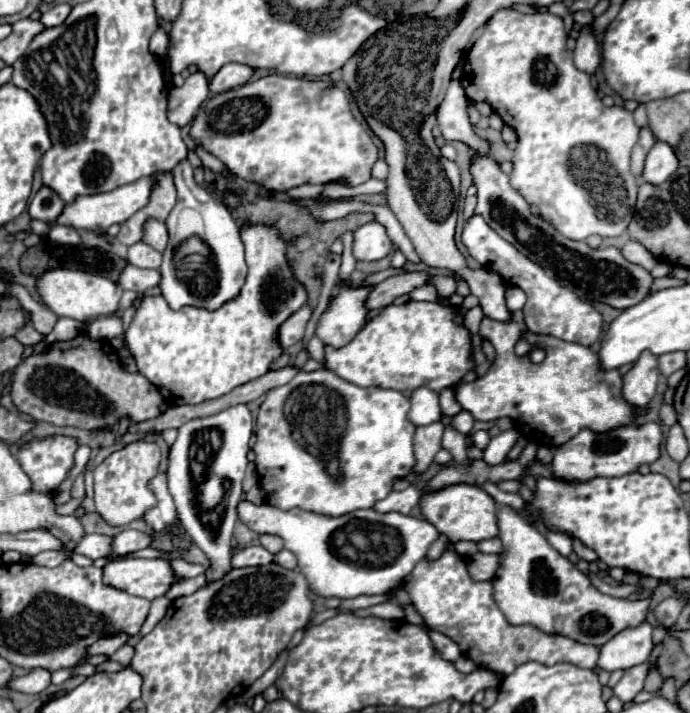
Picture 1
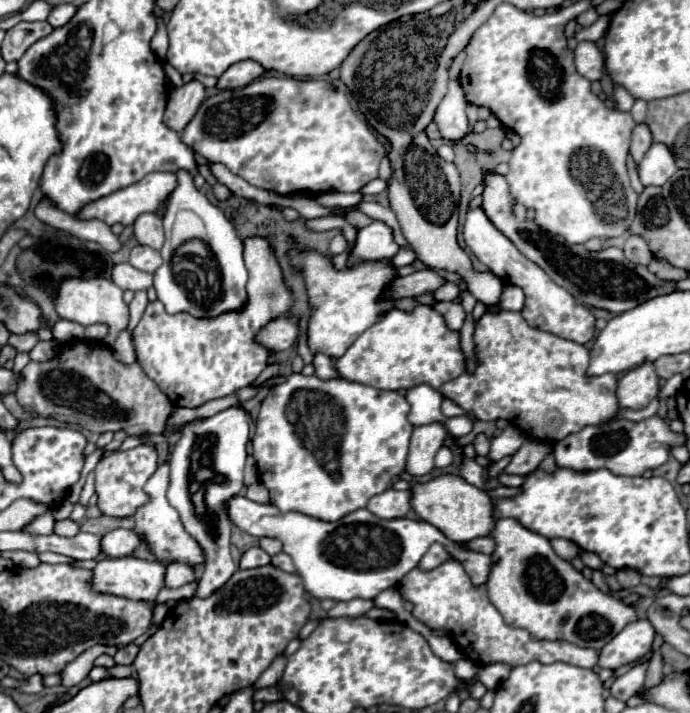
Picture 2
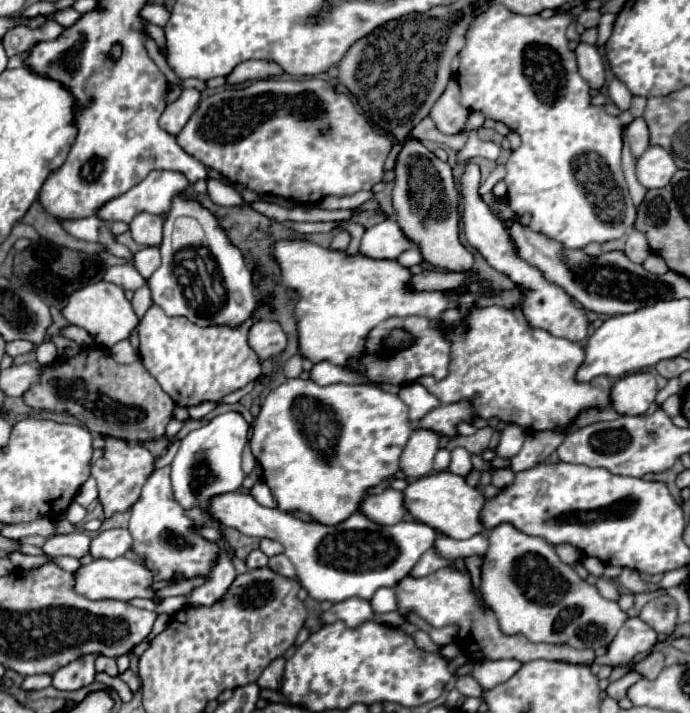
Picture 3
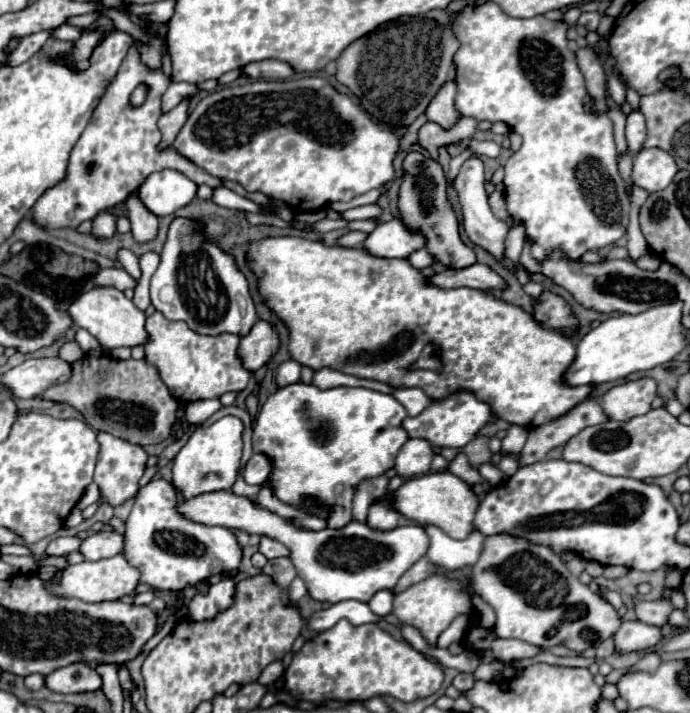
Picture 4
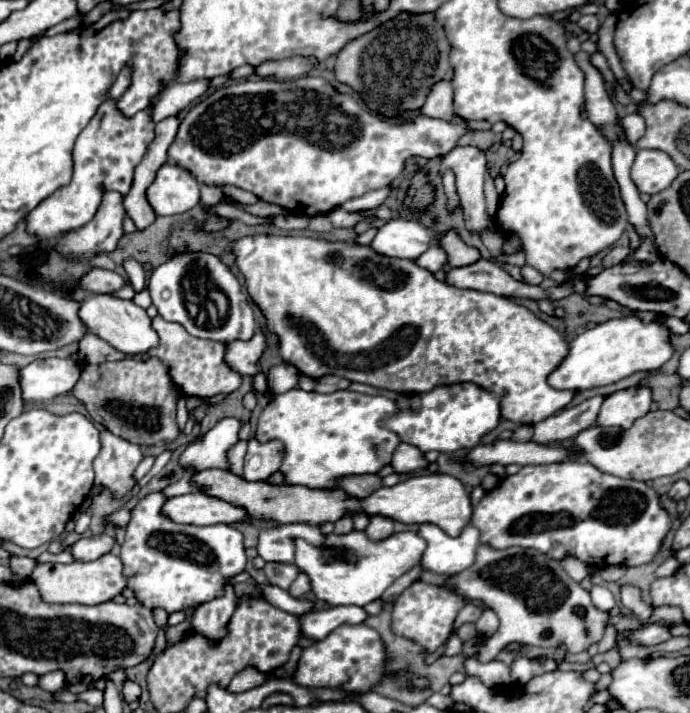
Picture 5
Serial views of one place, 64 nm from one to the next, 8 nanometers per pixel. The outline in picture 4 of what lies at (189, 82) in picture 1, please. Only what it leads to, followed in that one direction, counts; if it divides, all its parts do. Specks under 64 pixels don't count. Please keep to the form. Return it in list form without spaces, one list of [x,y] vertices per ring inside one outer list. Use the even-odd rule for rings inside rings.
[[[184,100],[184,104],[178,104],[176,108],[172,108],[172,112],[164,112],[158,120],[158,128],[162,132],[162,146],[170,146],[174,142],[174,138],[178,136],[178,132],[182,130],[182,126],[188,120],[188,108],[190,108],[192,100]]]

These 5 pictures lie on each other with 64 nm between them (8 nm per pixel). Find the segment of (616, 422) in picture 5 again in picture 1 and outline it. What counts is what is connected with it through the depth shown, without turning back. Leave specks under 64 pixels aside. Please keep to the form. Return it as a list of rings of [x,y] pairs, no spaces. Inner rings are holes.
[[[644,352],[644,356],[640,356],[636,364],[624,374],[624,398],[632,406],[648,404],[656,394],[658,376],[658,356],[652,356],[652,352]]]

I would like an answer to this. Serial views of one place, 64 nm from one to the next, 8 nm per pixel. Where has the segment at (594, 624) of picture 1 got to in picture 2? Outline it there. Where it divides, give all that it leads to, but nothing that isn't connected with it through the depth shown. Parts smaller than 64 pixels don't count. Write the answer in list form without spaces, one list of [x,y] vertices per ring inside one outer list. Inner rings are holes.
[[[496,520],[496,528],[492,532],[492,538],[496,540],[496,550],[492,554],[494,564],[488,576],[488,598],[498,608],[498,612],[504,616],[506,624],[512,624],[516,628],[526,628],[534,640],[568,640],[576,646],[586,646],[600,650],[606,646],[624,626],[638,620],[636,606],[624,604],[622,600],[604,594],[598,590],[590,580],[586,580],[568,560],[560,558],[548,538],[528,532],[522,524],[516,524],[516,520]]]

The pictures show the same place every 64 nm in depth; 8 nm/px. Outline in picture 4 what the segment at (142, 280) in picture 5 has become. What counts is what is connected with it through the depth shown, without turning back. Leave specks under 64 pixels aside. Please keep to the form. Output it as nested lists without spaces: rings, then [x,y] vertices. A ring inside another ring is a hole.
[[[120,248],[118,250],[118,262],[124,266],[124,270],[132,276],[132,278],[140,278],[140,266],[138,266],[138,258],[128,252],[128,248]]]

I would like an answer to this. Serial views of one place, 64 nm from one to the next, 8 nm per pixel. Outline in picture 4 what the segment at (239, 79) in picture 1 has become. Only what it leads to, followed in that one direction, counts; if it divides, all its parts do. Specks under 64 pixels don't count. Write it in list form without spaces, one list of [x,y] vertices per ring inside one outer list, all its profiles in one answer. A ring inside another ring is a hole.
[[[260,60],[240,68],[242,78],[264,78],[264,80],[286,80],[294,76],[294,70],[280,60]]]

